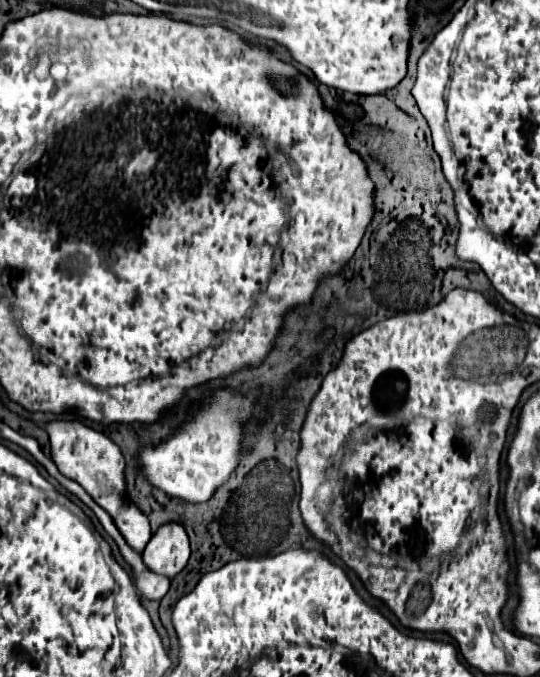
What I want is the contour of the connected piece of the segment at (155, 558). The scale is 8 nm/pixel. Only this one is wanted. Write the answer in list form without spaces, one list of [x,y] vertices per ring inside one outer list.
[[[180,523],[162,525],[142,553],[144,565],[158,575],[176,577],[190,559],[190,543]]]

